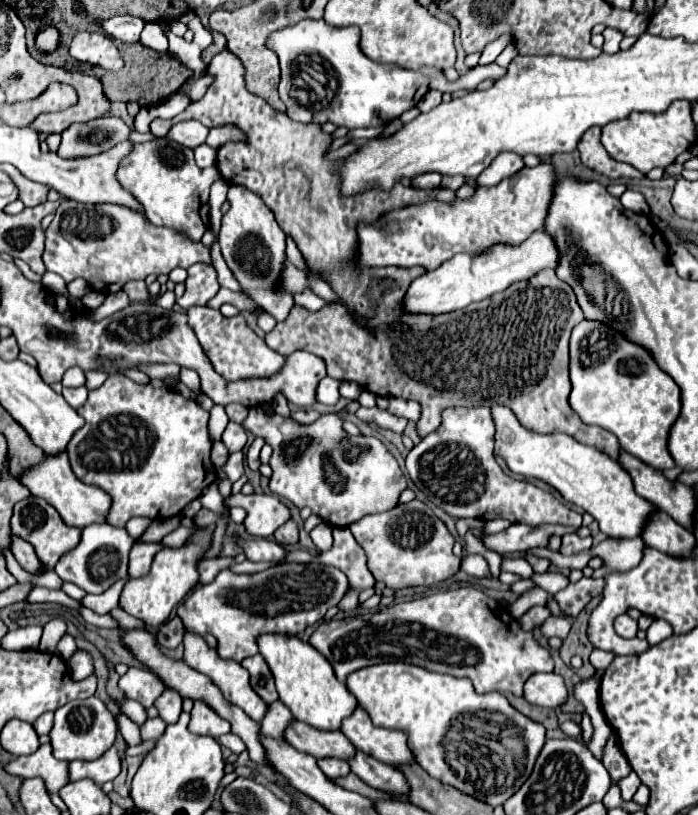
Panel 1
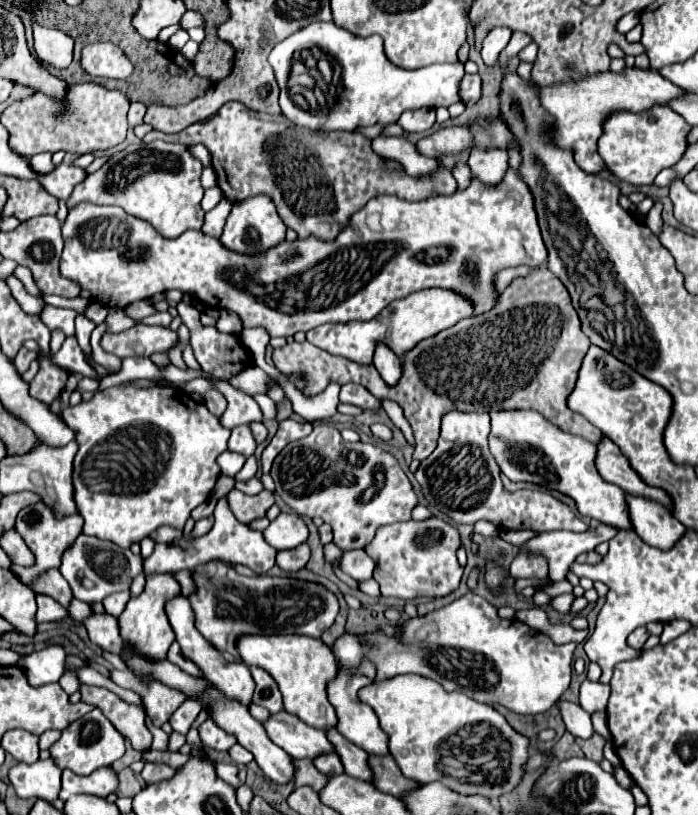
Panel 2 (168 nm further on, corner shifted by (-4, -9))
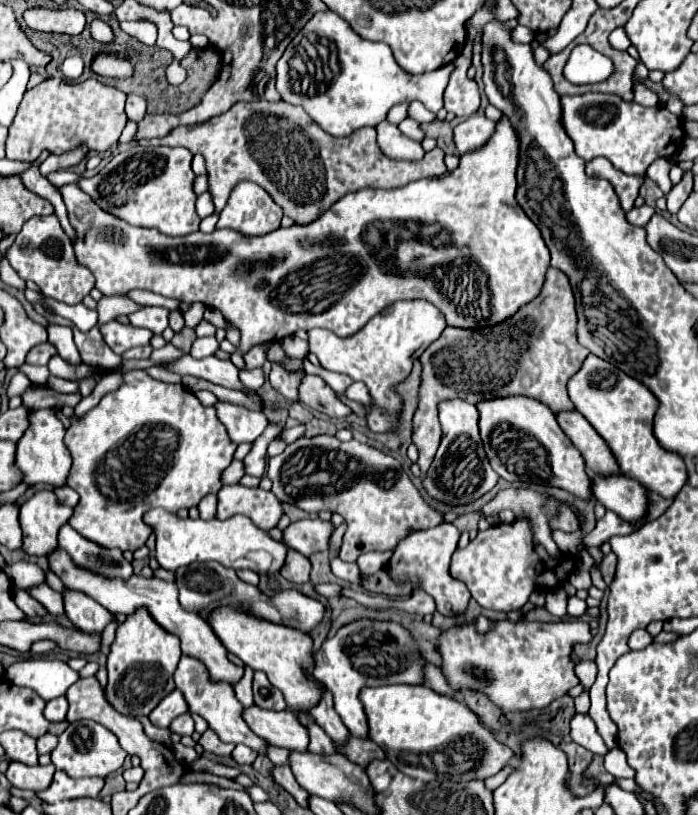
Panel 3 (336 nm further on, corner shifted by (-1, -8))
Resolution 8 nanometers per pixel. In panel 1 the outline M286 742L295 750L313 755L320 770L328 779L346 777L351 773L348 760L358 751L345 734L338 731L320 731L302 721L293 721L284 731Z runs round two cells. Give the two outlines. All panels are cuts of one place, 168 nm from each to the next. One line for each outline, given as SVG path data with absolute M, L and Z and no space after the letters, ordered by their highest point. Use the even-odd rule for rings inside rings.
M302 721L290 723L284 734L286 742L295 750L313 755L317 760L337 758L348 761L358 751L342 731L320 731Z
M325 758L318 760L320 770L328 777L328 779L337 779L338 777L346 777L351 773L349 762L337 758Z

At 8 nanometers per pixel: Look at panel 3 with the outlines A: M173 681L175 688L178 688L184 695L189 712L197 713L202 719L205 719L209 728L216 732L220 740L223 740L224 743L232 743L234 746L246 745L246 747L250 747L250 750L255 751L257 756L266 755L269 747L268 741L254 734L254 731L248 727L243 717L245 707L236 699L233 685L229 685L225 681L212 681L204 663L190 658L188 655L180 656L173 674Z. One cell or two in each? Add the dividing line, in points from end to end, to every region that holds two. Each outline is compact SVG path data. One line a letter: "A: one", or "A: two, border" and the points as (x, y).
A: one

